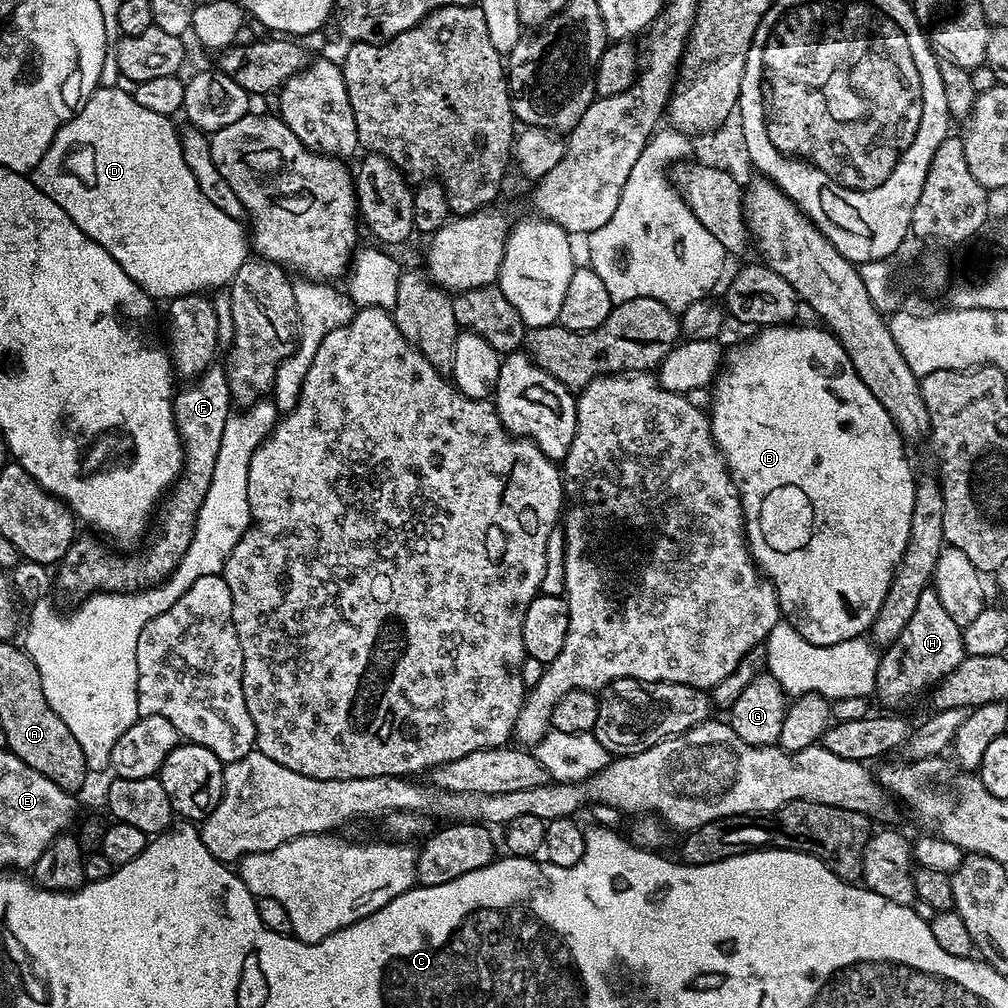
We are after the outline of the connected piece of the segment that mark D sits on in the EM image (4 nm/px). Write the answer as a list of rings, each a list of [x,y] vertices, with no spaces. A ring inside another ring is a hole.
[[[120,86],[97,88],[94,95],[86,102],[86,106],[79,108],[76,115],[71,116],[56,131],[54,142],[50,142],[46,154],[42,154],[42,162],[38,162],[38,166],[31,173],[31,180],[38,186],[38,190],[42,190],[42,194],[54,198],[54,202],[58,202],[58,206],[62,206],[62,210],[66,210],[66,214],[70,214],[74,226],[78,226],[78,230],[82,230],[82,234],[86,234],[94,242],[98,242],[98,246],[102,246],[102,250],[106,250],[106,254],[110,254],[110,258],[114,258],[114,262],[118,262],[118,266],[122,266],[122,270],[126,270],[126,274],[130,274],[130,278],[134,278],[134,282],[138,282],[138,286],[142,286],[142,290],[147,296],[152,297],[153,301],[167,302],[179,296],[207,293],[209,291],[207,288],[216,288],[219,284],[227,285],[250,258],[250,236],[245,225],[241,221],[230,218],[230,214],[222,214],[222,210],[218,210],[218,206],[210,203],[206,194],[202,194],[202,190],[198,190],[198,182],[194,178],[190,166],[186,166],[180,132],[172,125],[173,117],[154,114],[154,110],[145,110],[132,97],[131,91],[123,92],[122,89],[123,87]]]

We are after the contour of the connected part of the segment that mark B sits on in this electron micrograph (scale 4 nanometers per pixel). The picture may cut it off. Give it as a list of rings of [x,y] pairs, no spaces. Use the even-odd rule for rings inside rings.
[[[793,322],[761,327],[753,340],[738,345],[729,356],[727,353],[726,367],[717,375],[711,389],[712,437],[716,448],[724,455],[724,463],[740,495],[748,550],[757,568],[776,587],[783,619],[799,636],[806,638],[806,642],[814,646],[834,646],[843,640],[863,637],[871,629],[878,610],[882,610],[882,602],[890,590],[896,569],[904,563],[904,551],[910,538],[910,518],[914,514],[917,477],[912,476],[912,464],[904,453],[904,437],[896,429],[890,414],[886,414],[882,402],[878,402],[878,398],[866,390],[866,382],[858,378],[844,347],[823,327],[799,328],[798,325]]]

